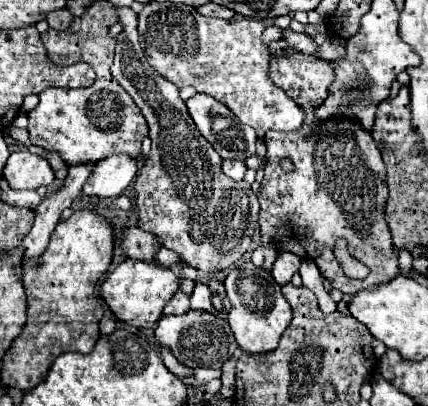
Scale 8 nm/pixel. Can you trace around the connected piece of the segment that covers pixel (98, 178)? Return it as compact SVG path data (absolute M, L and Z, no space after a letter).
M111 156L95 164L89 180L83 184L85 196L115 198L119 196L135 178L137 162L131 156Z

